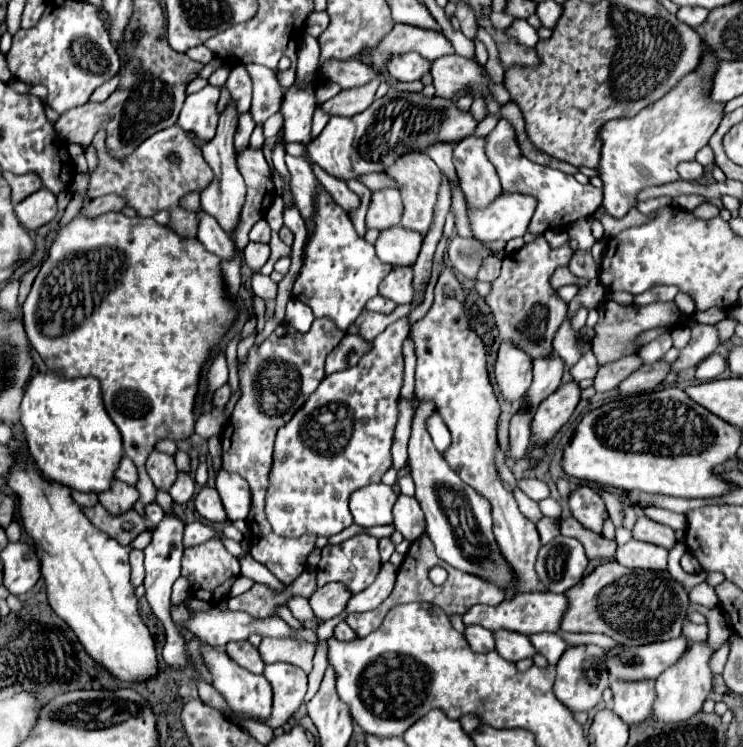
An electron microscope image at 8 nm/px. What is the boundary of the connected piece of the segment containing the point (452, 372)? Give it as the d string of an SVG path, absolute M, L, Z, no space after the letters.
M447 268L435 284L435 300L431 310L411 326L411 338L417 352L415 394L419 400L435 400L437 412L443 416L447 428L451 430L451 448L443 452L443 458L451 470L455 470L465 484L473 486L491 502L495 540L517 574L517 592L543 592L545 586L535 574L535 558L541 548L539 534L535 524L519 512L513 494L501 484L493 466L493 454L497 448L499 402L487 376L485 346L469 328L463 302L463 290L455 274Z

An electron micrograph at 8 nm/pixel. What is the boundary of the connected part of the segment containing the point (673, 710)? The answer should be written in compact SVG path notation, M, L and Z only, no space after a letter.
M689 640L687 652L675 662L675 666L667 668L657 680L655 680L655 690L657 690L657 700L653 706L653 718L659 722L681 722L691 718L695 712L701 710L707 694L711 692L713 684L713 672L709 668L713 656L713 648L703 642L693 642Z

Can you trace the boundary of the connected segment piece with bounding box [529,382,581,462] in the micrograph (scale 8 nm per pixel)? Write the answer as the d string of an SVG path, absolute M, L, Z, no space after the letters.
M577 382L561 384L549 398L539 404L531 420L531 448L529 456L537 462L545 456L545 446L561 430L561 426L571 418L579 402Z

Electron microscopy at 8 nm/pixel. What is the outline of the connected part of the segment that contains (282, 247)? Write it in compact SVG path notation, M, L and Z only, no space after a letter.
M271 236L271 258L273 258L273 264L279 260L279 258L291 258L291 246L283 244L279 236Z

